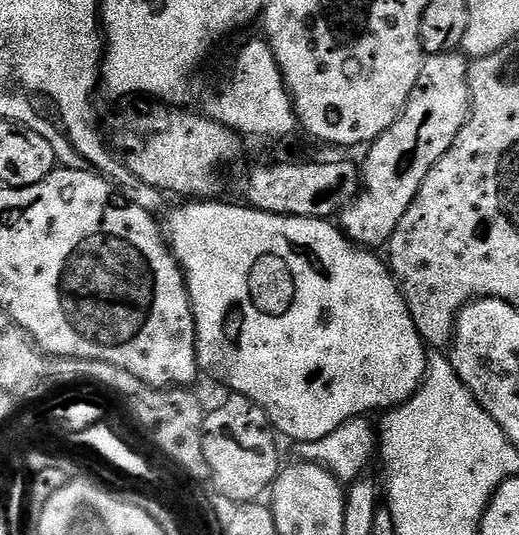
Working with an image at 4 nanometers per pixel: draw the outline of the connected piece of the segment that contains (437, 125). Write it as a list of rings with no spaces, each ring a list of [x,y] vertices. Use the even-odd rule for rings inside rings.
[[[461,52],[432,53],[420,67],[420,79],[416,79],[416,87],[408,99],[402,114],[380,135],[370,142],[365,150],[366,158],[360,161],[360,188],[353,203],[340,214],[340,228],[348,240],[359,247],[389,246],[396,227],[400,227],[400,219],[404,219],[404,211],[412,207],[412,199],[420,191],[420,183],[424,183],[424,175],[432,171],[432,167],[442,158],[444,151],[452,147],[456,135],[464,127],[470,117],[470,61]]]

